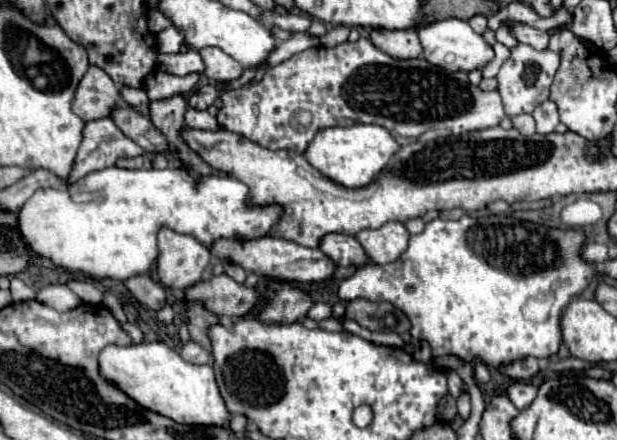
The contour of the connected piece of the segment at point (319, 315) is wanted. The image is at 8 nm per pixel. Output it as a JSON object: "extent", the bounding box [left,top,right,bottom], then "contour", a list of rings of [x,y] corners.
{"extent":[307,303,331,321],"contour":[[[315,303],[315,305],[309,309],[307,317],[315,319],[315,321],[327,319],[327,317],[331,317],[331,305],[327,305],[327,303]]]}

